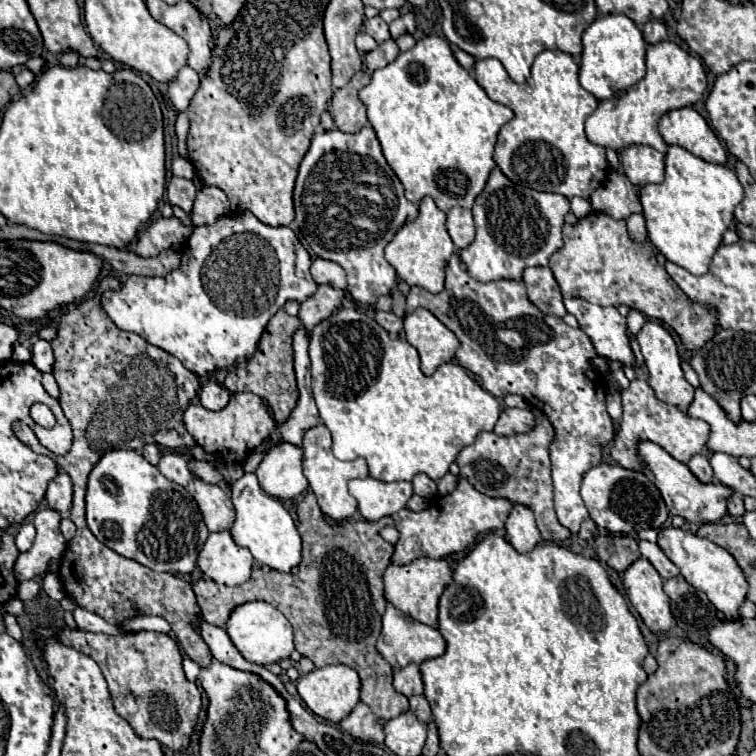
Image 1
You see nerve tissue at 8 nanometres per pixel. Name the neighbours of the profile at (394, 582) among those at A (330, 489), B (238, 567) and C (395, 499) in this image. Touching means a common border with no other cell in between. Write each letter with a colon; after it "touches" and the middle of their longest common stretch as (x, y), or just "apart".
A: apart
B: apart
C: apart

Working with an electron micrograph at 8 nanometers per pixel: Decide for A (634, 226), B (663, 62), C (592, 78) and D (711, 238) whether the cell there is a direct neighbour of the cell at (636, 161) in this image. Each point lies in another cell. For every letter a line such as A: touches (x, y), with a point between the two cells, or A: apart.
A: apart
B: touches (644, 145)
C: apart
D: touches (663, 178)

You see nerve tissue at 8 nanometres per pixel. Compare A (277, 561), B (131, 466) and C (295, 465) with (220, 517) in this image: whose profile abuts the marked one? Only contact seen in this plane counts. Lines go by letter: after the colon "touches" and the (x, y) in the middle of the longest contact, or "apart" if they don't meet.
A: touches (234, 511)
B: touches (200, 511)
C: apart

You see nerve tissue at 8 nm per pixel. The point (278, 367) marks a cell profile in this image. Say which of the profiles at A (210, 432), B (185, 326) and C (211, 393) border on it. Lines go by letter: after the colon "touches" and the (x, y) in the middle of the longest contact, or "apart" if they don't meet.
A: touches (248, 392)
B: touches (251, 356)
C: touches (225, 388)

